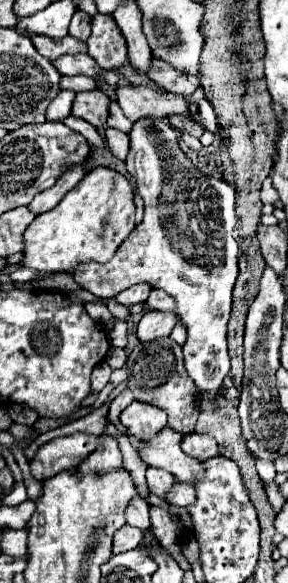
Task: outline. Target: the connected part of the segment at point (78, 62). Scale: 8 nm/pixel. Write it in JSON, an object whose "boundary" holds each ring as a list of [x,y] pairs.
{"boundary":[[[74,54],[74,56],[62,56],[58,60],[54,60],[54,66],[64,74],[64,76],[100,76],[102,68],[94,62],[94,58],[90,58],[90,54]]]}

